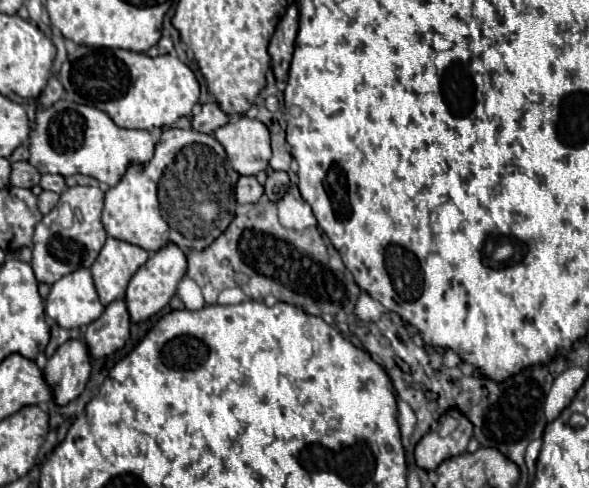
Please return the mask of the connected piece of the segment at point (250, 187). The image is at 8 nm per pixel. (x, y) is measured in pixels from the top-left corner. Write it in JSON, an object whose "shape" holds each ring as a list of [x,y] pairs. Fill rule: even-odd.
{"shape":[[[240,177],[236,183],[236,203],[238,205],[258,203],[262,193],[264,193],[264,189],[256,177]]]}

